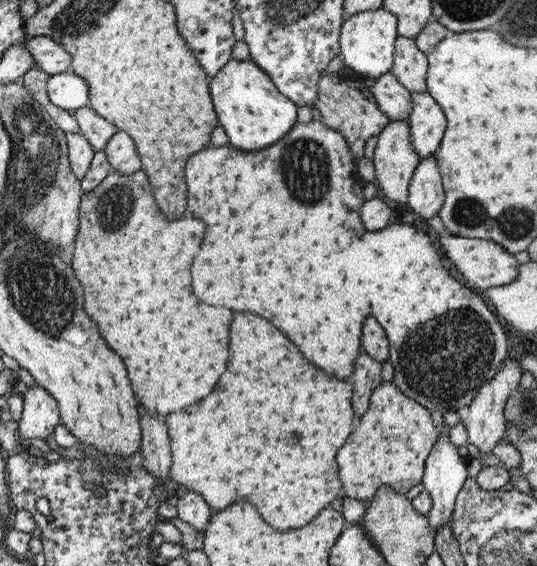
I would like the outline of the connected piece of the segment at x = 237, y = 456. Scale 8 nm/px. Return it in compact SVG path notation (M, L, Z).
M234 315L226 371L212 393L186 409L168 413L164 421L170 437L169 478L198 493L212 512L246 499L271 529L286 532L310 523L314 515L341 495L336 452L350 433L350 385L328 379L322 371L308 365L280 331L256 315Z

